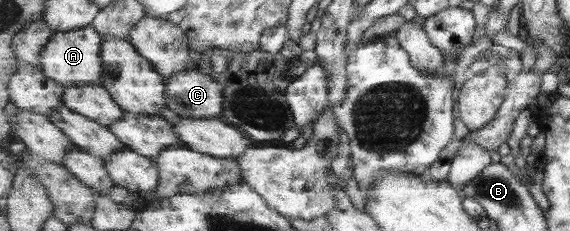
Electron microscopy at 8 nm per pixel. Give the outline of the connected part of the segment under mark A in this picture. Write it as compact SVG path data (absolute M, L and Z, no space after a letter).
M93 25L68 33L56 32L40 58L44 74L60 83L65 89L86 84L102 86L105 71L105 63L102 63L103 43L105 41L101 33L98 33Z

